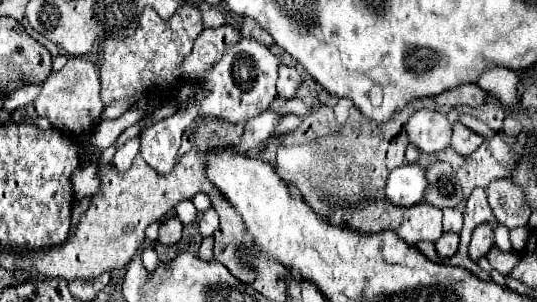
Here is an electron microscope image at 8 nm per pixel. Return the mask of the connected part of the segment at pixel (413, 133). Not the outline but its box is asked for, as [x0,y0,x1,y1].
[407,109,451,153]

